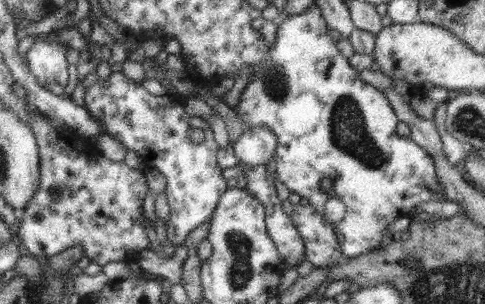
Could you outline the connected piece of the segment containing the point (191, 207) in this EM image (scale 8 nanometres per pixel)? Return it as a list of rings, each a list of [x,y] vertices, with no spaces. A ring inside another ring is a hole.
[[[122,72],[112,73],[109,81],[95,83],[95,85],[85,88],[85,110],[89,111],[93,117],[103,122],[108,130],[107,135],[119,141],[127,151],[133,151],[141,157],[151,159],[151,163],[156,163],[164,168],[167,176],[167,186],[165,193],[169,204],[169,222],[166,229],[166,241],[184,242],[190,231],[197,229],[199,225],[207,223],[217,207],[217,203],[223,192],[227,189],[227,176],[225,170],[219,167],[216,152],[219,147],[214,141],[211,126],[205,120],[187,115],[184,107],[170,95],[157,96],[145,90],[140,81],[128,79]],[[191,127],[199,127],[205,133],[205,141],[199,145],[192,143],[187,131]]]

